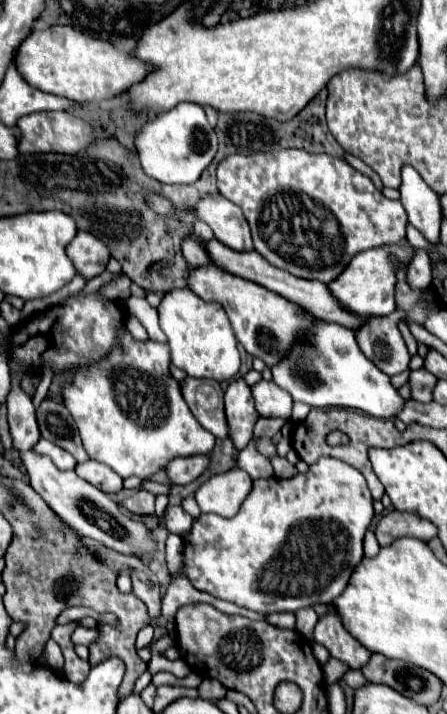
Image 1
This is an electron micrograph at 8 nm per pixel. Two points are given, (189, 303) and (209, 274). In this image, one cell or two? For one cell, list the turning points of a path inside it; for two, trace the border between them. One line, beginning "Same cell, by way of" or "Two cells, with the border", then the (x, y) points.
Two cells, with the border (187, 288), (206, 301), (210, 300), (220, 303), (224, 311), (226, 311), (226, 315), (228, 315), (240, 347)

